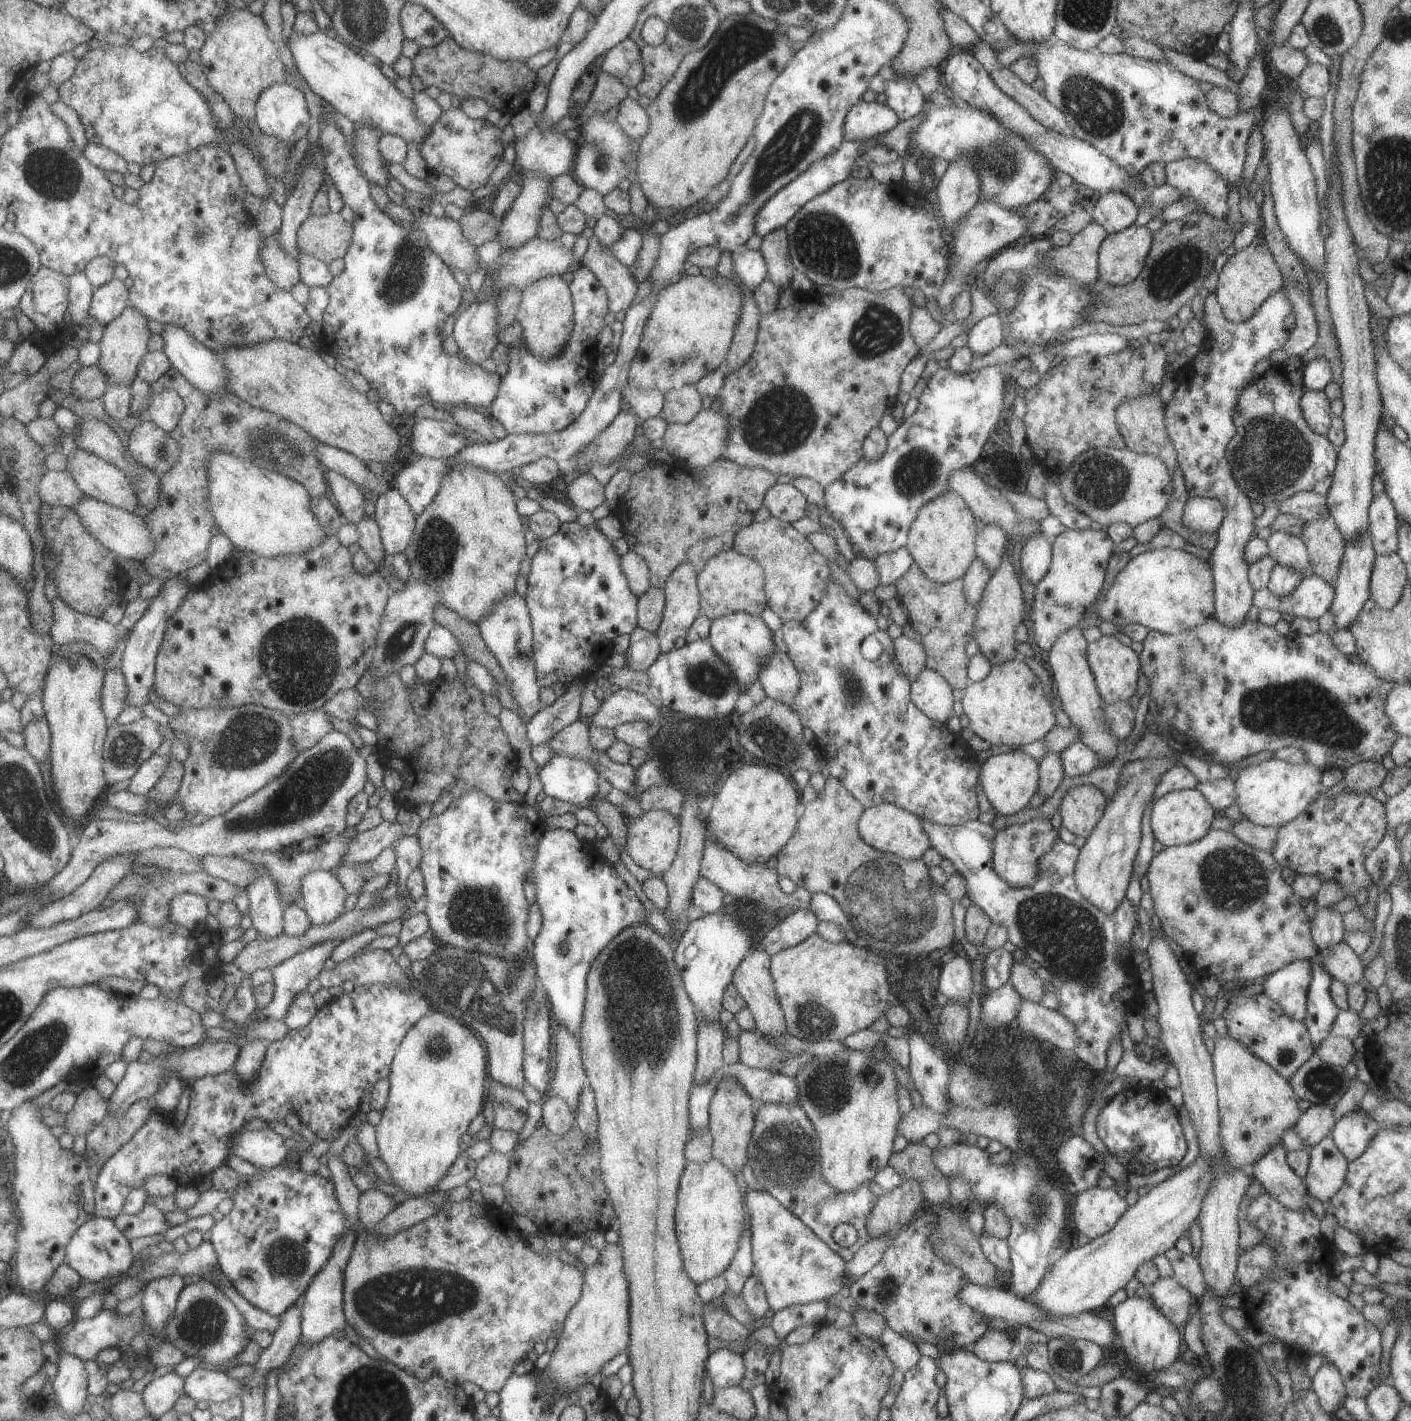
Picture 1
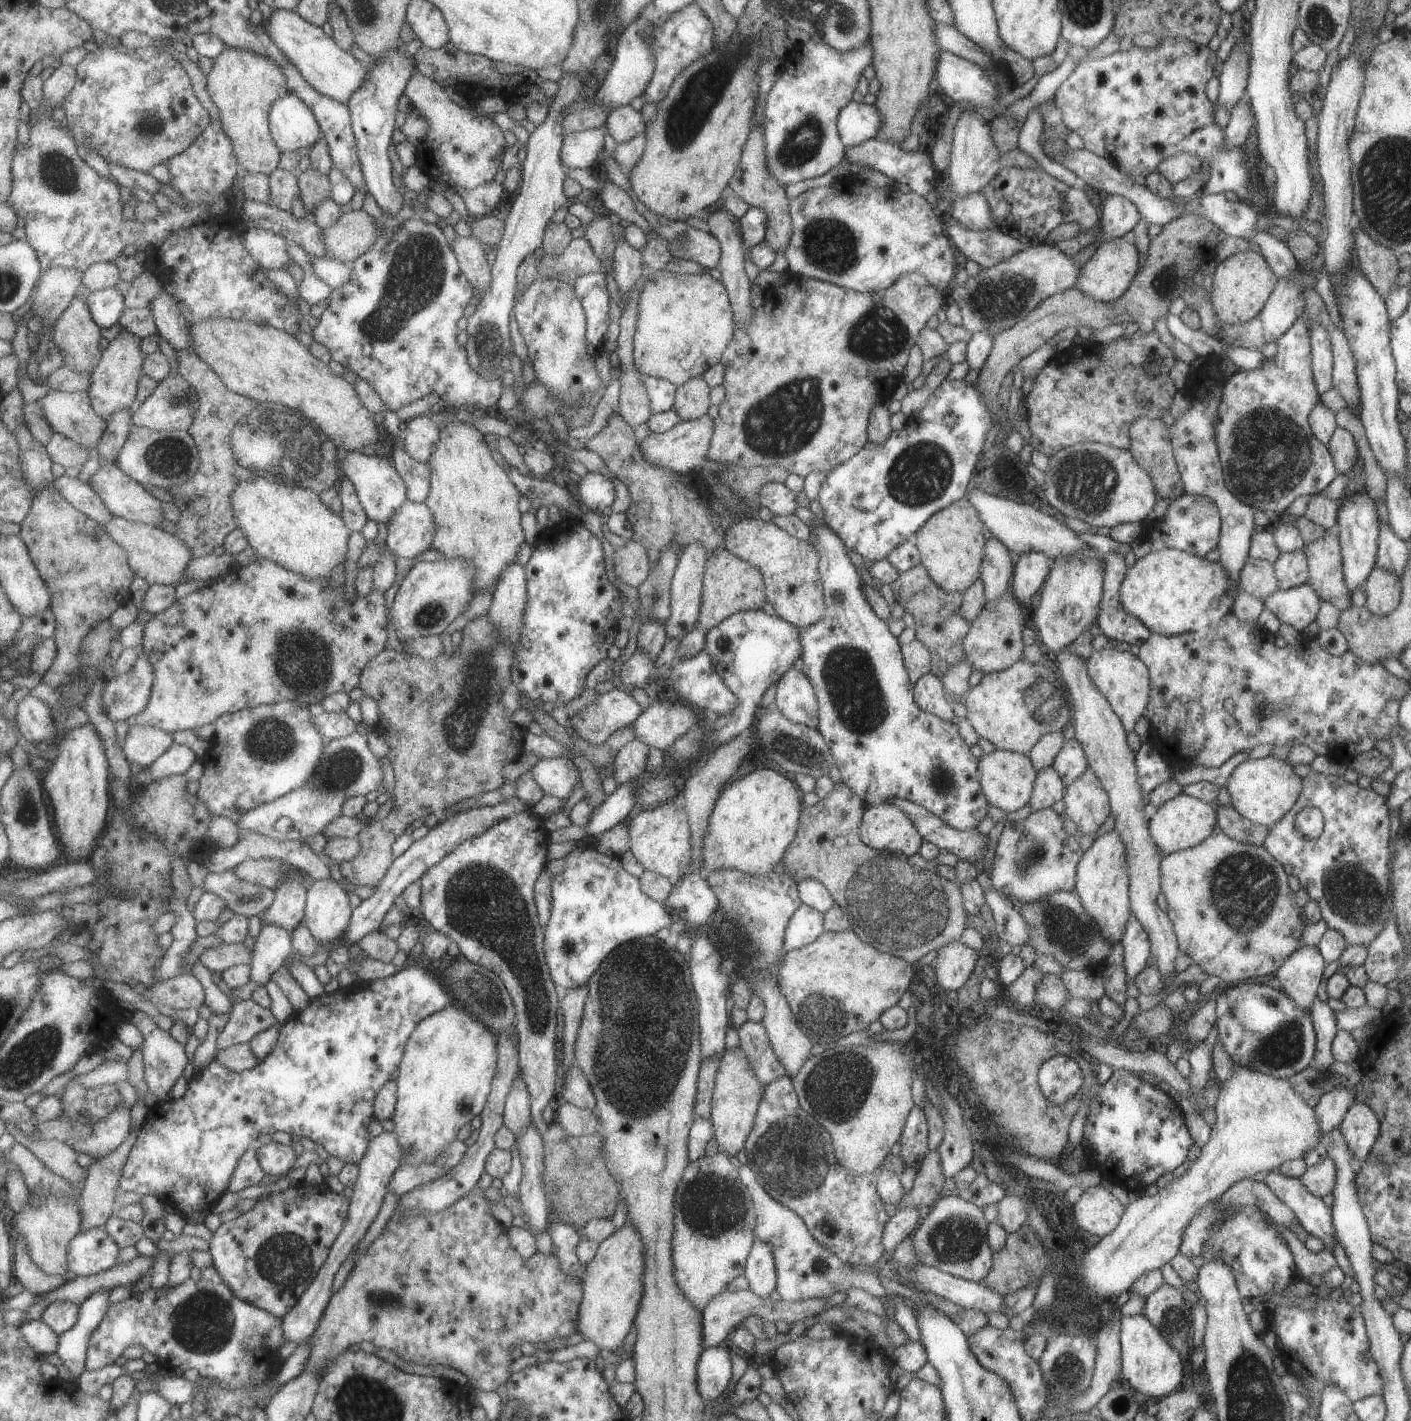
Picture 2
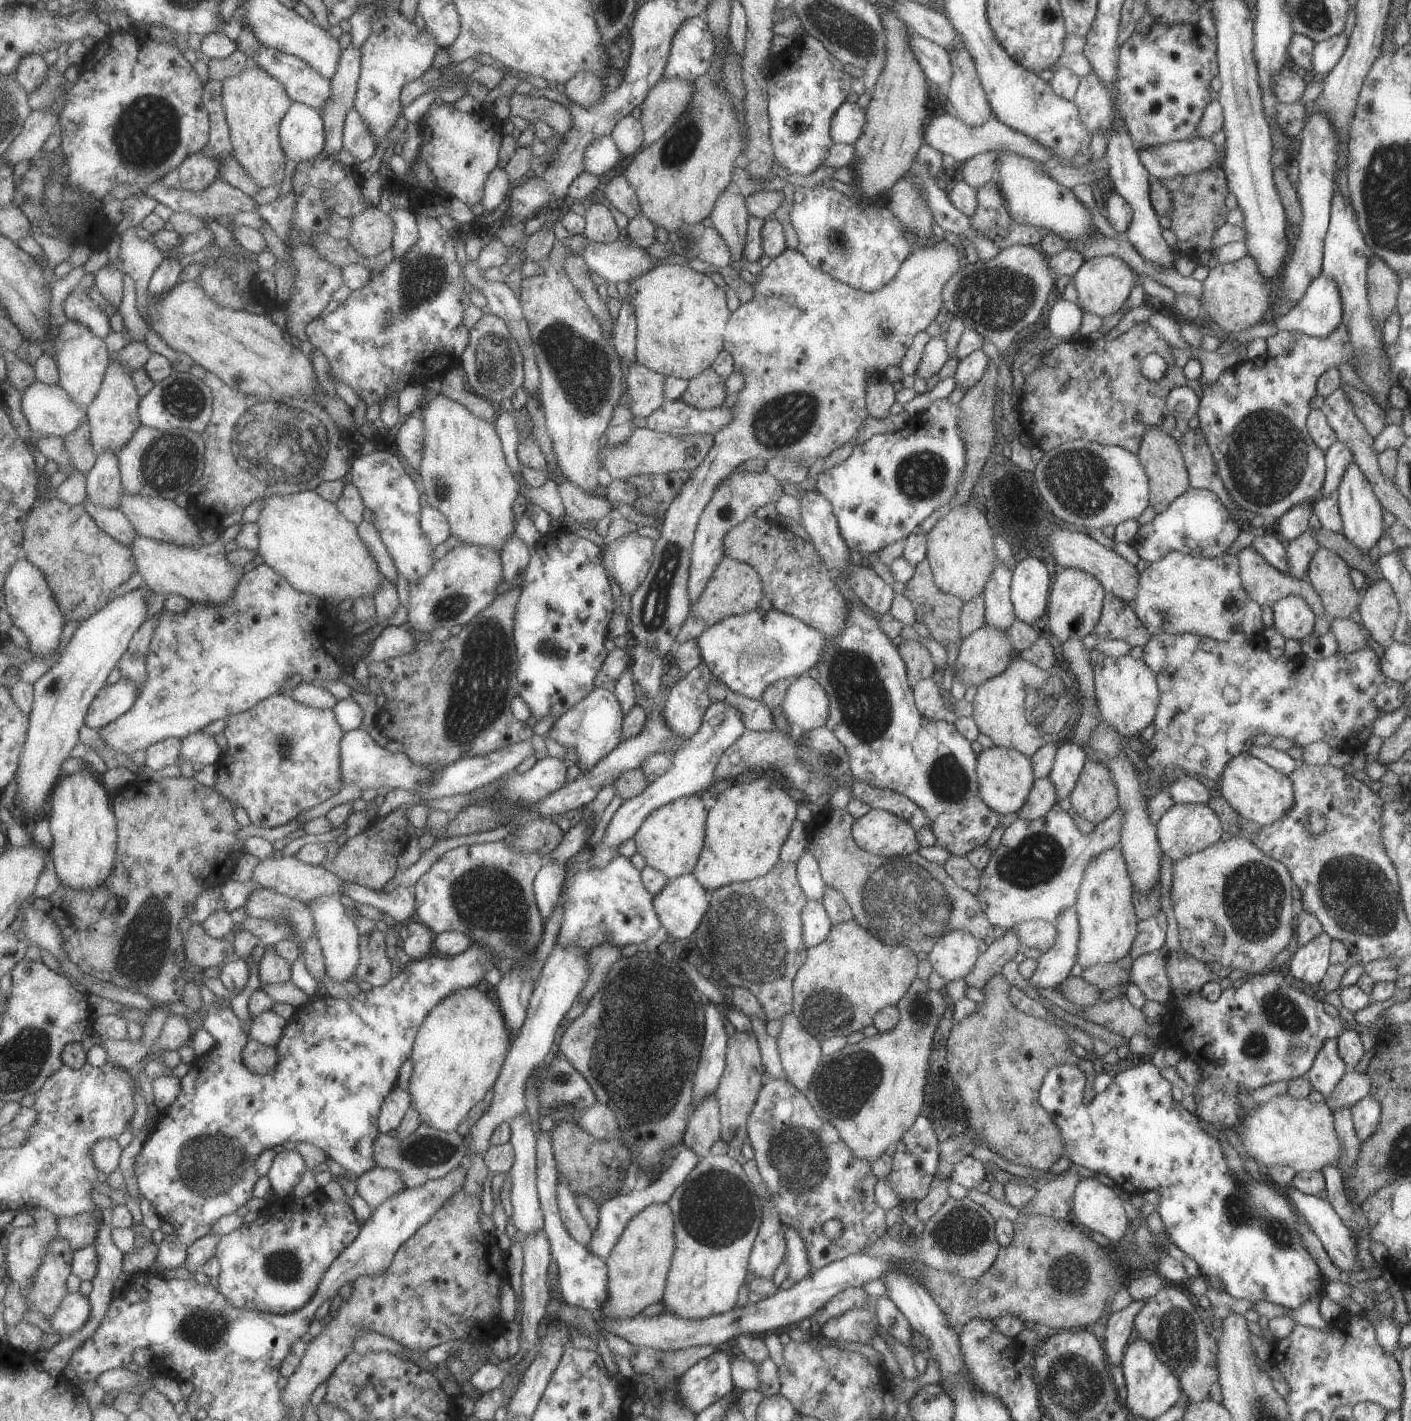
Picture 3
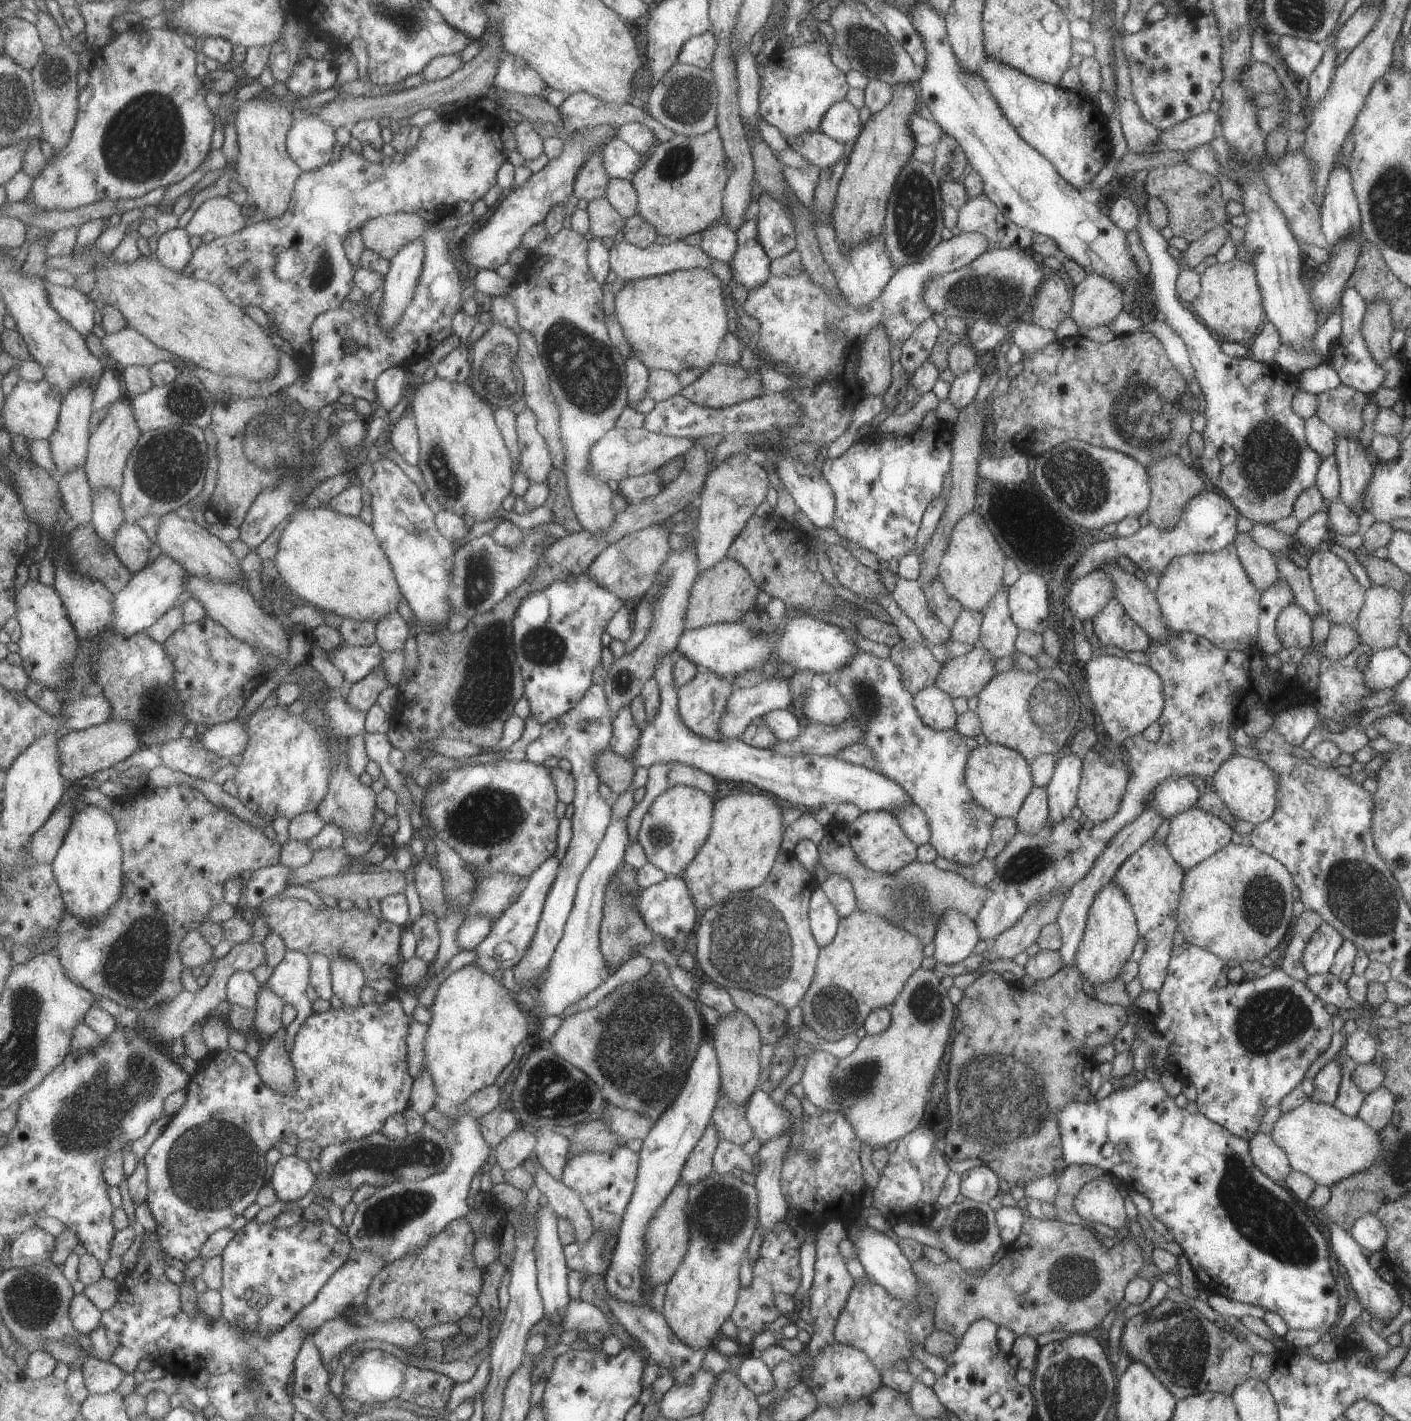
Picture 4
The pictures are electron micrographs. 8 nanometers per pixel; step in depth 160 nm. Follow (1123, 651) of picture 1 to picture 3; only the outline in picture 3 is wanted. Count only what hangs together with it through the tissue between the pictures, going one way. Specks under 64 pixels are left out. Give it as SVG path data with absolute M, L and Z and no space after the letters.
M1128 654L1120 657L1096 656L1092 659L1095 700L1103 721L1121 738L1137 738L1151 724L1159 700L1155 673L1141 660Z

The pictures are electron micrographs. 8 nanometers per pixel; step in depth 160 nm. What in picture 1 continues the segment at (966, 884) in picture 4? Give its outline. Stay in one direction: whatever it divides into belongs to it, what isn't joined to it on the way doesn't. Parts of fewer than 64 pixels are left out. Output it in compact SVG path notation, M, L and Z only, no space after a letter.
M827 777L823 789L811 802L804 803L803 808L791 838L776 856L776 873L810 893L824 892L832 896L857 934L855 944L873 950L879 948L891 954L929 954L947 948L953 942L952 898L942 885L928 880L928 868L921 858L901 861L897 856L875 850L861 840L857 823L864 806L847 792L841 782Z

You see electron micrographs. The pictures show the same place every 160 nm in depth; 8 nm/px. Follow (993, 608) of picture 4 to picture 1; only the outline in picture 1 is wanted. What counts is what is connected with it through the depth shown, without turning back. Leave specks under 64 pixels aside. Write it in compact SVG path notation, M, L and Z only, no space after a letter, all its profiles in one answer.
M985 525L976 534L974 551L992 575L998 568L1004 552L1010 547L1006 534L997 525Z

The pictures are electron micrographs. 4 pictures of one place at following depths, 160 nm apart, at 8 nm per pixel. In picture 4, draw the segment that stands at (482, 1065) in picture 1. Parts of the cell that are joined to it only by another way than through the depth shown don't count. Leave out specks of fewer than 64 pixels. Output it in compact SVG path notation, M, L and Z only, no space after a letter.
M467 962L438 988L423 1048L425 1067L435 1079L439 1105L445 1108L454 1110L475 1090L493 1084L513 1058L515 1047L528 1038L526 1014L501 981Z

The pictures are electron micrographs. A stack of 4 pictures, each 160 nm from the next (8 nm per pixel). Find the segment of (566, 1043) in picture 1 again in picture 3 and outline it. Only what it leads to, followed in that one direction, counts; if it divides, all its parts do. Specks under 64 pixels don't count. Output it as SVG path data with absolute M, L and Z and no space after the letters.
M605 941L603 944L595 945L588 950L588 961L590 964L590 975L585 986L581 989L578 1000L588 1001L601 989L602 982L607 976L611 965L621 957L619 947Z

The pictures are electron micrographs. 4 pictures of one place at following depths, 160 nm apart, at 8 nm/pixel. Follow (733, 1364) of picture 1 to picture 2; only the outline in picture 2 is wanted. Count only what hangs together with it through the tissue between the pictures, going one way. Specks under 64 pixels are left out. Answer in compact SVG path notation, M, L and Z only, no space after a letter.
M727 1344L703 1349L696 1368L698 1393L705 1403L717 1399L731 1378Z

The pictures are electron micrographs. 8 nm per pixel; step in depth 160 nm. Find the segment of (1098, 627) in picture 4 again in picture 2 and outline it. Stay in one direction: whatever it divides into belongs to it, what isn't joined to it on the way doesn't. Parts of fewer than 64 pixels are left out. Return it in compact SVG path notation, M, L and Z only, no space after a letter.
M1107 553L1104 558L1102 597L1098 606L1095 624L1100 634L1114 641L1123 641L1139 646L1152 633L1138 618L1130 615L1119 598L1119 589L1126 571L1124 556Z

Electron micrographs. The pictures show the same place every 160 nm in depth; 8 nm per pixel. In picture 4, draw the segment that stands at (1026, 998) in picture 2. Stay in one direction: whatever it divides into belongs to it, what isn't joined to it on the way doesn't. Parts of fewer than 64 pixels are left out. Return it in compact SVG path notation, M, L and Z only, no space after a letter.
M1145 808L1129 824L1122 826L1107 842L1104 849L1099 853L1095 862L1086 870L1086 873L1073 886L1068 888L1068 895L1061 903L1059 914L1054 920L1060 932L1061 946L1057 952L1062 956L1064 966L1074 964L1074 954L1081 942L1089 907L1094 901L1095 895L1112 880L1112 876L1117 872L1119 865L1136 851L1148 838L1153 837L1153 833L1164 820L1153 808Z

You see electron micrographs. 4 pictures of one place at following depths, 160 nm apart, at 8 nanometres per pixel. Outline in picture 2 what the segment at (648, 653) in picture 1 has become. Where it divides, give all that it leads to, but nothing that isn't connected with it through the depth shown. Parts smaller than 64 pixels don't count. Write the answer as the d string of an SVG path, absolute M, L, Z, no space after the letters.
M635 650L620 666L618 688L630 694L633 688L645 687L647 679L653 672L653 661L641 651Z

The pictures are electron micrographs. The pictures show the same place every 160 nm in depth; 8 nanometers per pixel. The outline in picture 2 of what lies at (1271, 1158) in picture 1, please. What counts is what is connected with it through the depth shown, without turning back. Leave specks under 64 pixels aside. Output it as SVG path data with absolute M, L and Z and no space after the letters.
M1275 1170L1268 1171L1263 1182L1293 1211L1298 1224L1307 1233L1319 1238L1324 1249L1331 1253L1337 1243L1335 1229L1330 1209L1321 1201L1321 1197L1313 1196L1299 1179L1280 1175Z

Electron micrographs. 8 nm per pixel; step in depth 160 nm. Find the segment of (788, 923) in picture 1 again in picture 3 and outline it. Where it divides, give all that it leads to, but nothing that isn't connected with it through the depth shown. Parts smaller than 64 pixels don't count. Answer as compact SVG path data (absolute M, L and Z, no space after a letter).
M807 899L801 914L802 939L807 947L814 947L829 934L831 922L821 901Z

